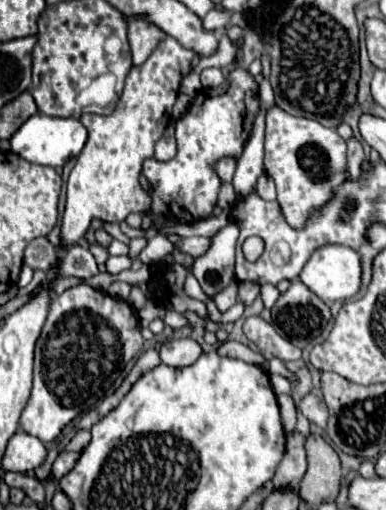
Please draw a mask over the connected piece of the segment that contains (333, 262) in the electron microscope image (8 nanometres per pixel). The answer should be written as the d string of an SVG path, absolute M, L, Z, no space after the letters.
M327 245L317 249L309 261L305 263L299 279L325 303L339 301L339 299L351 299L361 289L361 255L345 245Z

